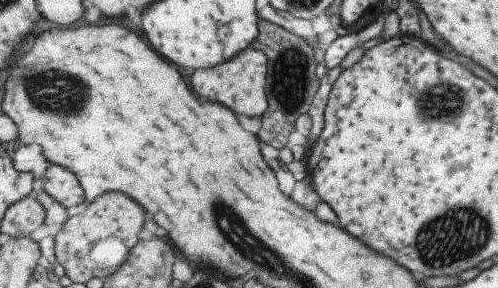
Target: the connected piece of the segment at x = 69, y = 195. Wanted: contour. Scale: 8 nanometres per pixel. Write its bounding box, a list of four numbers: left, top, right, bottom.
[40,164,86,208]

